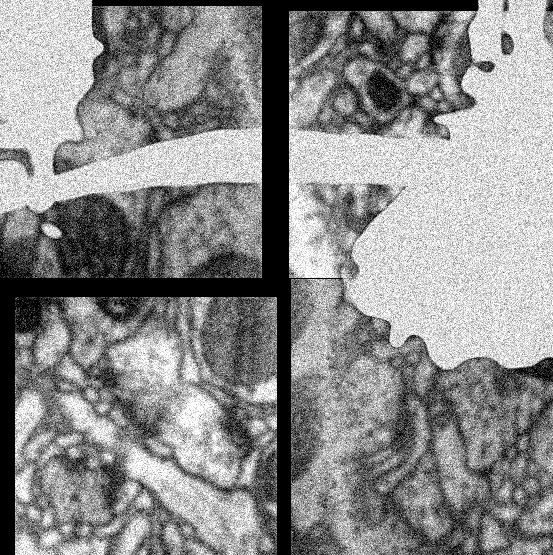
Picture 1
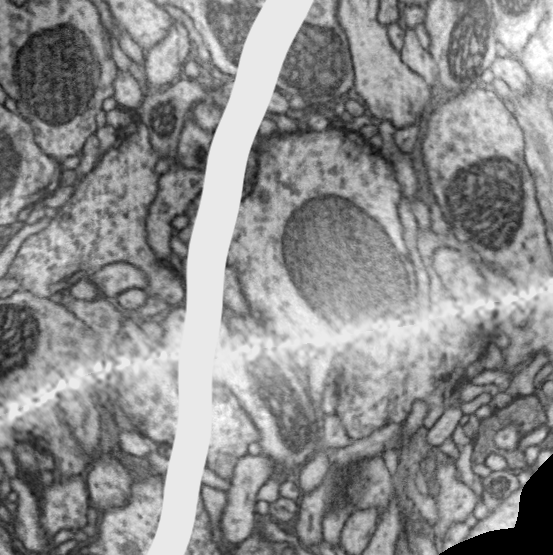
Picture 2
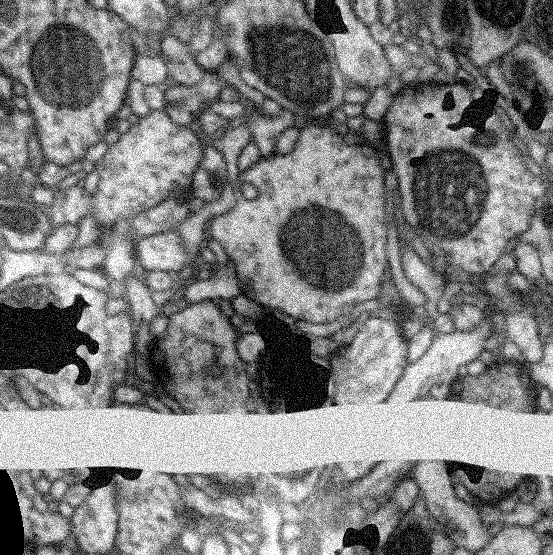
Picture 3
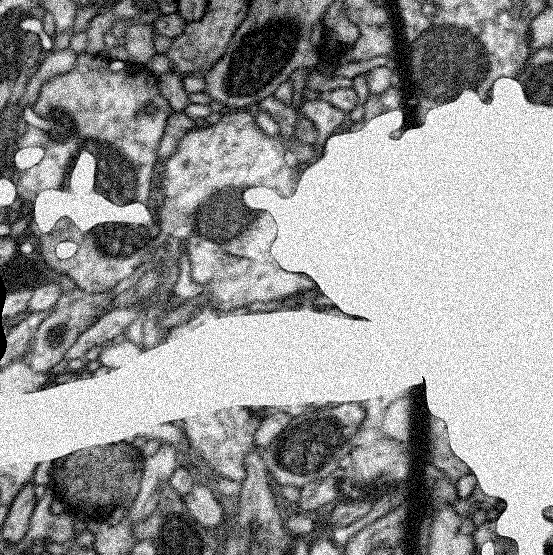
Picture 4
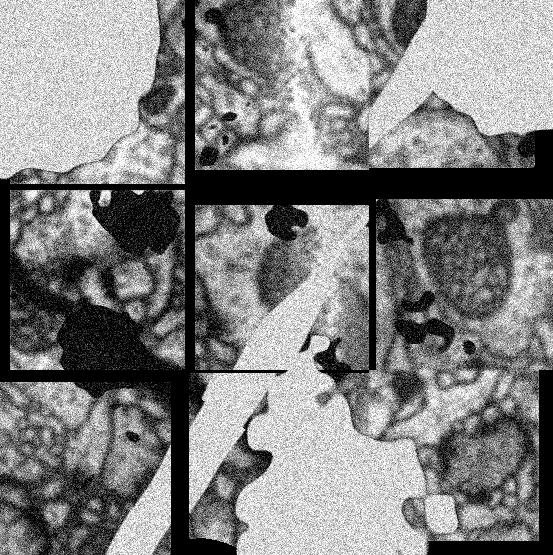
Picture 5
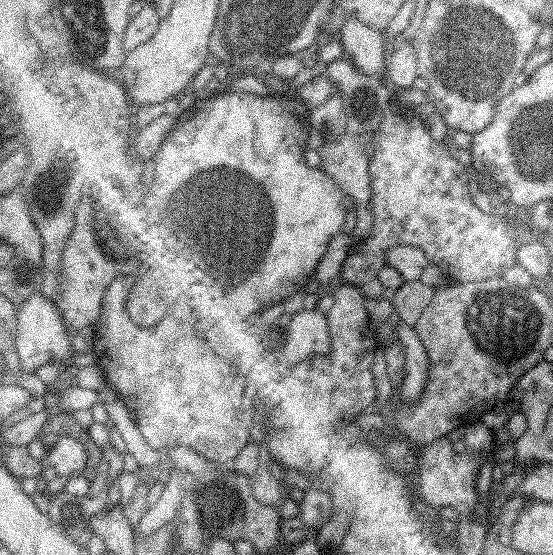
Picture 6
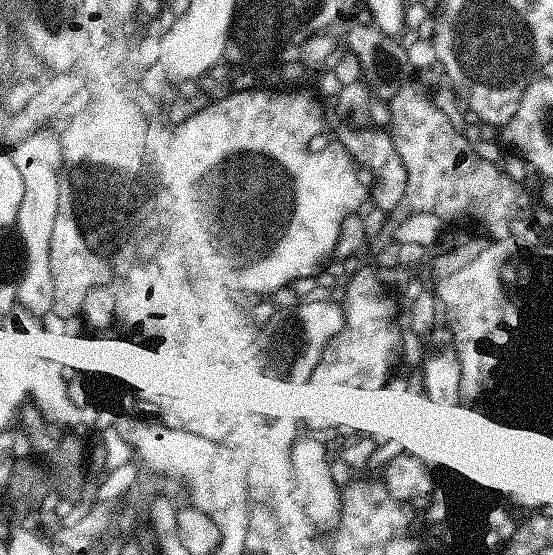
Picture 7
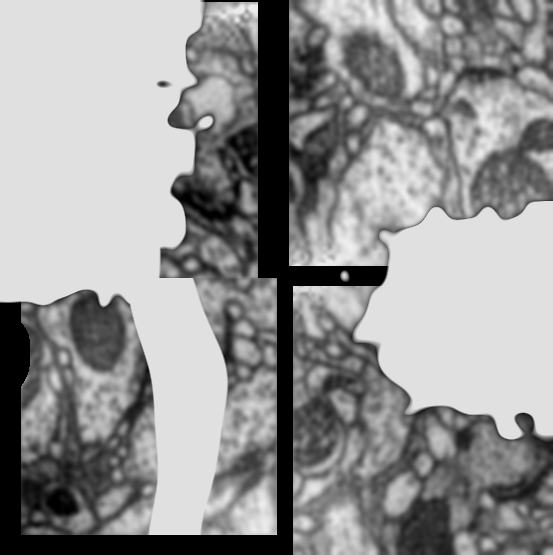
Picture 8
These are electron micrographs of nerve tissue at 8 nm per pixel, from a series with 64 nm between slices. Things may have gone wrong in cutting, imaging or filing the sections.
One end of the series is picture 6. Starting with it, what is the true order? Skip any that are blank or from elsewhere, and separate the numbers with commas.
6, 2, 7, 1, 5, 3, 4, 8

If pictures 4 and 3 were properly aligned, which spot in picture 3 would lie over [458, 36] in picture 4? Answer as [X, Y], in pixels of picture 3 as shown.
[60, 38]

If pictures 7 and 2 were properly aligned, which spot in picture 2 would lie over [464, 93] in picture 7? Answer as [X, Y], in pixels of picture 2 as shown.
[89, 130]

